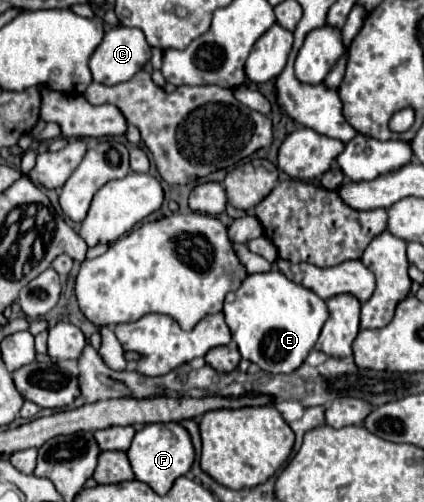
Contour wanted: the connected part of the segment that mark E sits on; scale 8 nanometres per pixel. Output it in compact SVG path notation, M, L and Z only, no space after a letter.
M279 270L249 274L239 290L227 294L223 314L241 356L271 374L289 374L297 370L313 350L329 318L325 300L305 286L291 282Z

